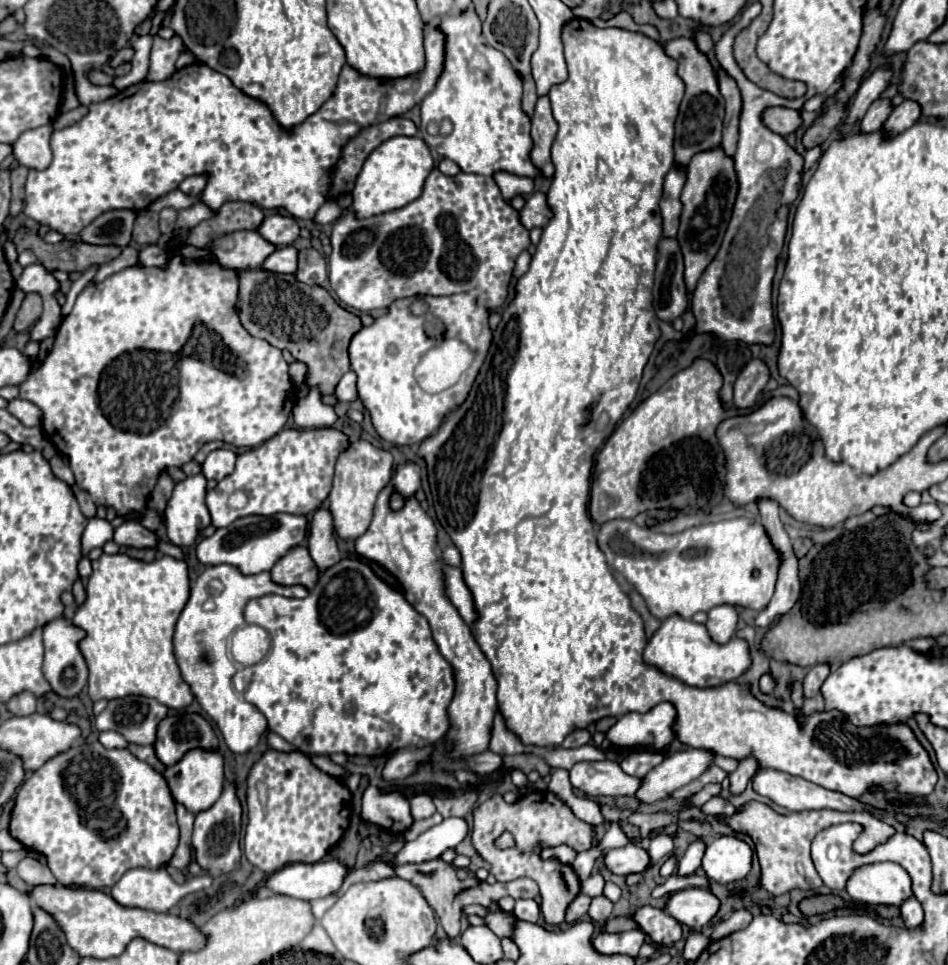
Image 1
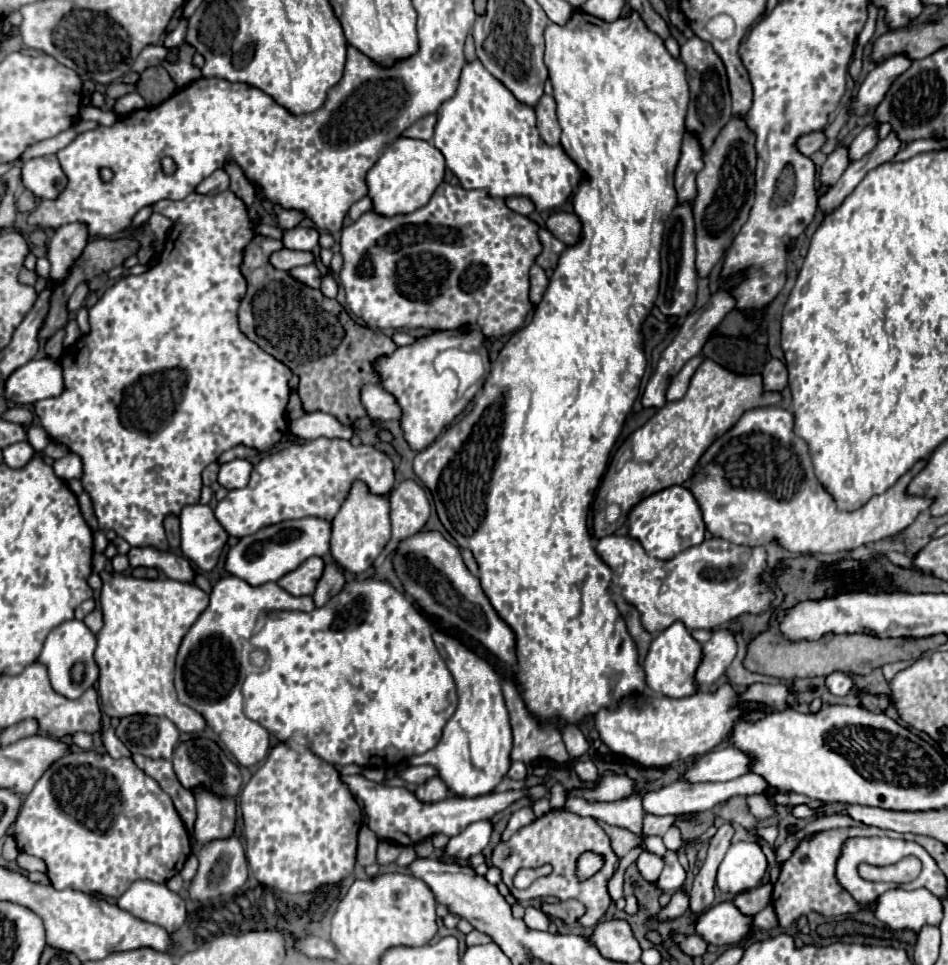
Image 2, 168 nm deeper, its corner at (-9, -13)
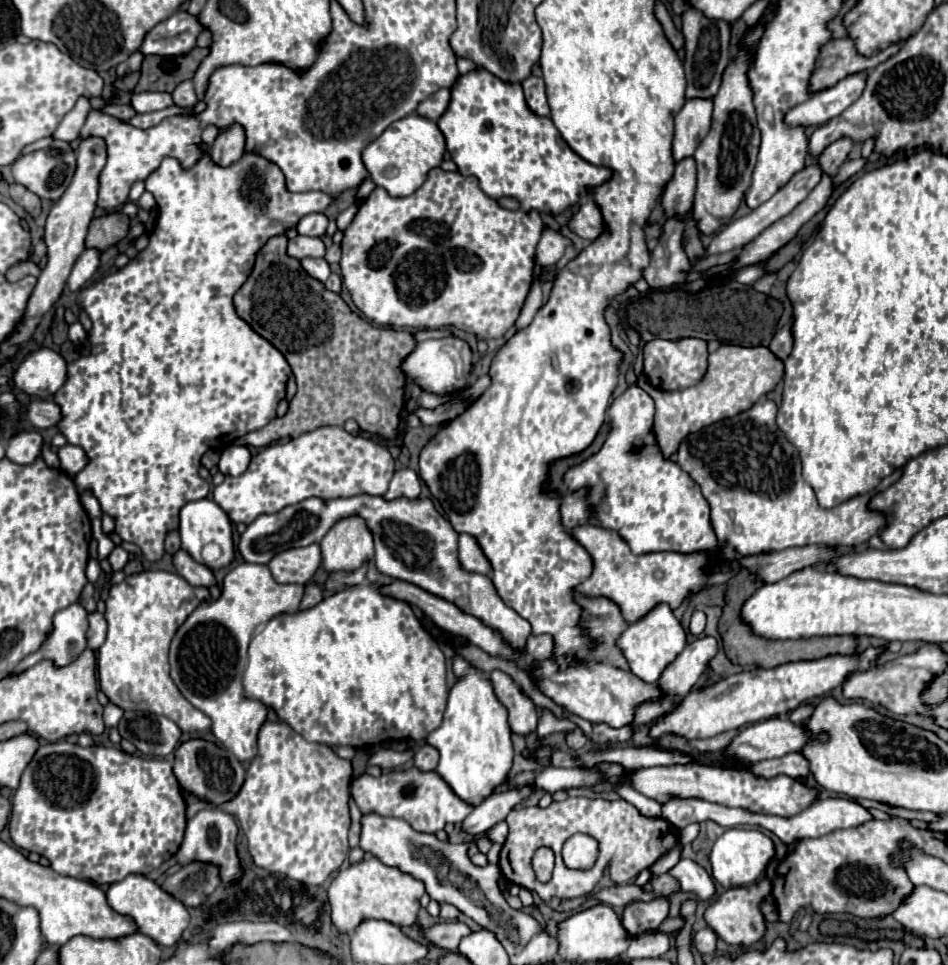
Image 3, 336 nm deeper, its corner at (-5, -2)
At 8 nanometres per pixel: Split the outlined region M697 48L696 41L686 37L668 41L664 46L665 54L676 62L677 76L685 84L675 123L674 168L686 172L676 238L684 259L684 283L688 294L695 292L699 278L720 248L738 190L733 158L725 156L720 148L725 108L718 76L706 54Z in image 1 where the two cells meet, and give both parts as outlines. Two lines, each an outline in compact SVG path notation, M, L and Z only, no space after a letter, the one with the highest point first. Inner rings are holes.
M679 37L665 43L665 54L675 60L677 76L685 84L681 106L677 114L674 134L674 168L685 171L697 153L714 152L720 148L724 124L724 97L718 85L718 76L703 52L697 49L696 41Z
M721 148L714 152L697 153L685 169L686 182L680 201L682 210L677 242L684 259L684 283L687 293L695 292L699 278L720 248L729 224L737 196L738 182L732 157L725 156Z

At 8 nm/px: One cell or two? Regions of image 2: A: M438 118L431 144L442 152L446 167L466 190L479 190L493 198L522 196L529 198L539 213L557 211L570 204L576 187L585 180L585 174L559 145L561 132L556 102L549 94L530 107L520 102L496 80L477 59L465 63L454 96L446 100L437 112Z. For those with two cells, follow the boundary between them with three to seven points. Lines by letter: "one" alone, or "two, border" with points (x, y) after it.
A: two, border (533, 107), (537, 132), (547, 143), (558, 145)

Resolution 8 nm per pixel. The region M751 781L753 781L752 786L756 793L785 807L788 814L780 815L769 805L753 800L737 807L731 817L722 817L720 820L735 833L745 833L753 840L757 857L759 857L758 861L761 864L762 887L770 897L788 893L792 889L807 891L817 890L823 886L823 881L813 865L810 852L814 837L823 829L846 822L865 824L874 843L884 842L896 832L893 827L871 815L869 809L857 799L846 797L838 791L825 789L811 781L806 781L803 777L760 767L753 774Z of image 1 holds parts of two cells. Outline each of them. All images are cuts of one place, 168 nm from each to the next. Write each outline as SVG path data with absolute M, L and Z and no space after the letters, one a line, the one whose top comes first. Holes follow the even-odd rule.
M763 768L757 770L753 774L753 789L759 795L768 797L771 801L785 807L788 812L797 812L804 810L820 810L830 809L835 811L866 811L868 809L864 804L855 798L846 797L843 793L838 791L830 791L817 784L806 781L803 777L796 777L796 775L789 775L782 771L776 771L776 769Z
M755 800L737 807L731 817L722 817L720 820L733 829L735 833L745 833L753 840L757 857L759 857L758 861L761 864L762 887L765 888L770 897L788 893L792 889L807 891L817 890L823 886L823 881L813 865L810 852L814 837L823 829L846 822L865 824L874 843L884 842L886 838L896 832L893 827L871 815L869 809L850 812L830 809L804 810L780 815L780 813L773 811L769 805Z

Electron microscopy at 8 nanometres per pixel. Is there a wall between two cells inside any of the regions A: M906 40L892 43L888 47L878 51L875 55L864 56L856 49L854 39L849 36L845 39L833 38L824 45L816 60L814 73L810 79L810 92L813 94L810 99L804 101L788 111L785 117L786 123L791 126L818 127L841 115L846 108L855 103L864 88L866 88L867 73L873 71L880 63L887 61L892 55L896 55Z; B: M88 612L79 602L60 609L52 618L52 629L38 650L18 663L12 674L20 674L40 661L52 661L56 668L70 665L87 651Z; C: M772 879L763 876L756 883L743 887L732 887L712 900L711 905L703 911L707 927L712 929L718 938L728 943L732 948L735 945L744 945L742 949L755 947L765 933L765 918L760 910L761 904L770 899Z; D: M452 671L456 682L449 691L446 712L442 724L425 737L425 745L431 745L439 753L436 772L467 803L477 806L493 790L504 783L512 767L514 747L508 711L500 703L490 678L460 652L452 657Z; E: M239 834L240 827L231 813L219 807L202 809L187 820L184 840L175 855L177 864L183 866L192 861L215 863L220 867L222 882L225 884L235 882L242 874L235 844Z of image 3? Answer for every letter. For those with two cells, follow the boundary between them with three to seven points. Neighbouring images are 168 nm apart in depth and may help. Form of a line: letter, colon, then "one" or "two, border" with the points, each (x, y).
A: two, border (866, 74), (848, 74), (840, 78), (832, 86), (812, 93)
B: one
C: one
D: one
E: one

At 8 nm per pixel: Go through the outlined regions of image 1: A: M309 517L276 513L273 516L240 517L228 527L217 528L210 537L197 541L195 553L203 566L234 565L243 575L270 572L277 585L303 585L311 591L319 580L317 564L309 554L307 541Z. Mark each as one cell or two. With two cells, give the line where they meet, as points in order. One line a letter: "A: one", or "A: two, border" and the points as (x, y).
A: two, border (304, 543), (299, 543), (290, 548), (272, 566), (270, 571)

